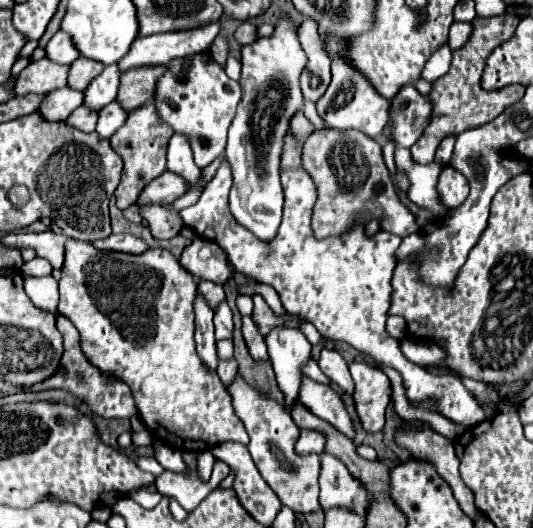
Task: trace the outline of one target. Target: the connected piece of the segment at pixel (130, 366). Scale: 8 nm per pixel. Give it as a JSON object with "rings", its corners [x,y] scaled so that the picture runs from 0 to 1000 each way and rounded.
{"rings":[[[129,455],[129,462],[122,462],[122,508],[111,553],[111,595],[126,598],[144,617],[152,633],[152,663],[193,705],[238,720],[257,765],[257,788],[268,795],[287,833],[366,860],[396,852],[418,837],[467,837],[460,807],[437,777],[433,746],[407,708],[392,712],[392,705],[385,705],[385,693],[366,667],[362,568],[370,561],[370,538],[317,473],[295,470],[268,481],[197,477],[174,470],[167,458]]]}

